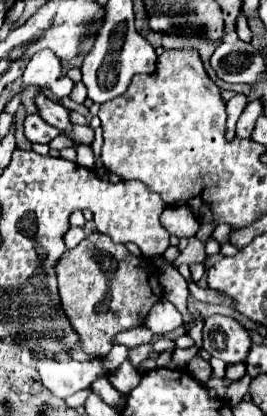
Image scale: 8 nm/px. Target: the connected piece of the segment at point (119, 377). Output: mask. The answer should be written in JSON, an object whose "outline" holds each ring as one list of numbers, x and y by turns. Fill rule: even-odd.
{"outline":[[129,361,121,363,109,377,109,383,121,393,121,395,129,395,131,389,135,389,141,381,141,373,137,369,133,369,129,365]]}

